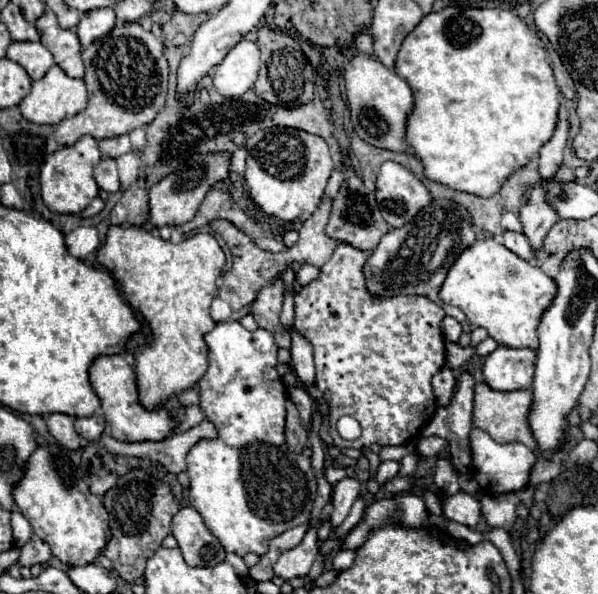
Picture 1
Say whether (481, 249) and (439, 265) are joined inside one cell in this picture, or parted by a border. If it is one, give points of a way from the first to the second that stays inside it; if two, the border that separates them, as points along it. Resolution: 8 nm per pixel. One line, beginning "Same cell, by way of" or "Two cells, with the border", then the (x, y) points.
Two cells, with the border (449, 304), (441, 301), (439, 289), (443, 281), (445, 281), (447, 271), (453, 265), (454, 260), (470, 244), (474, 243), (479, 234)

